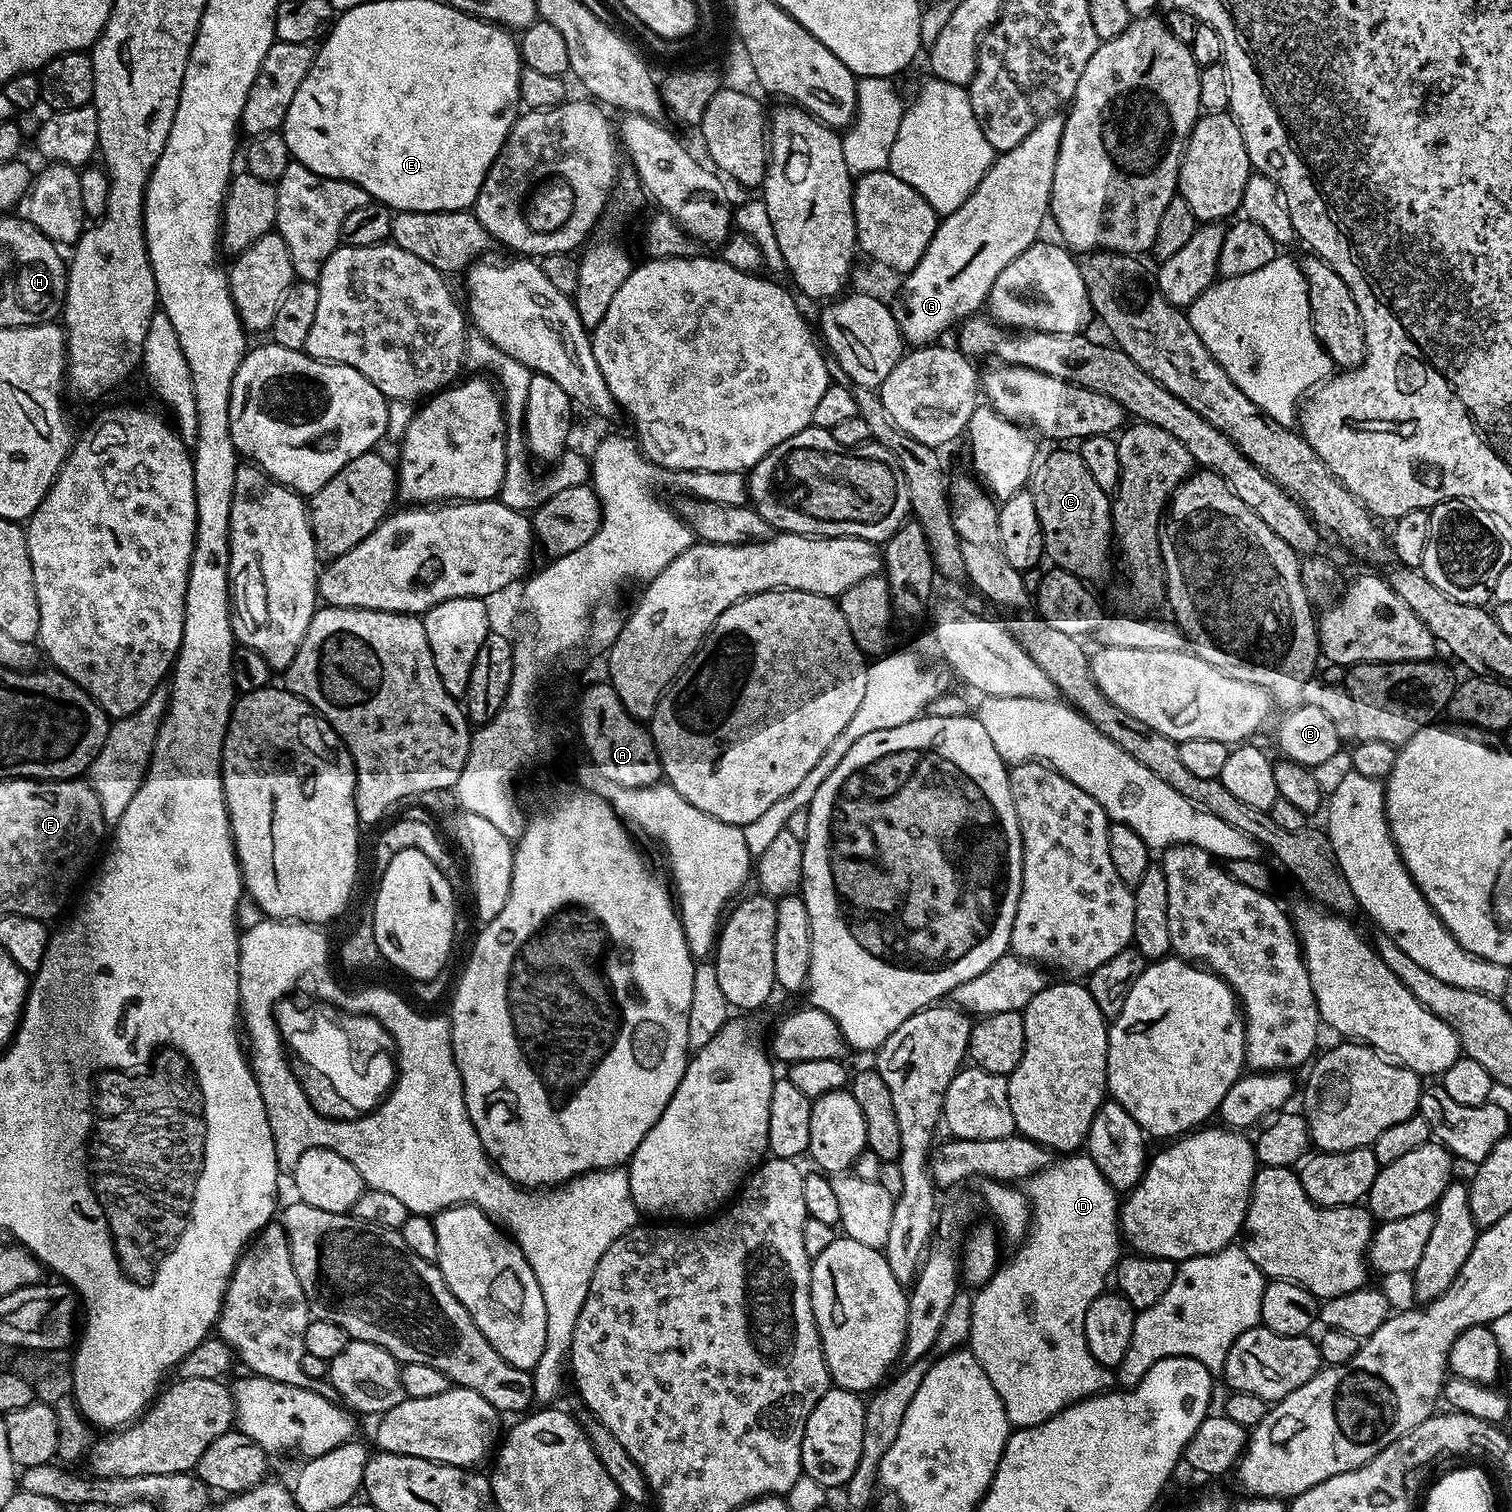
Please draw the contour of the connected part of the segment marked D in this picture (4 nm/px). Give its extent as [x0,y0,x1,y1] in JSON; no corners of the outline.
[968,1154,1122,1429]

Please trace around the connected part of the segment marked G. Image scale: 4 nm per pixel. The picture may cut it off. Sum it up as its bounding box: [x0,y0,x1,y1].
[890,114,1064,345]

